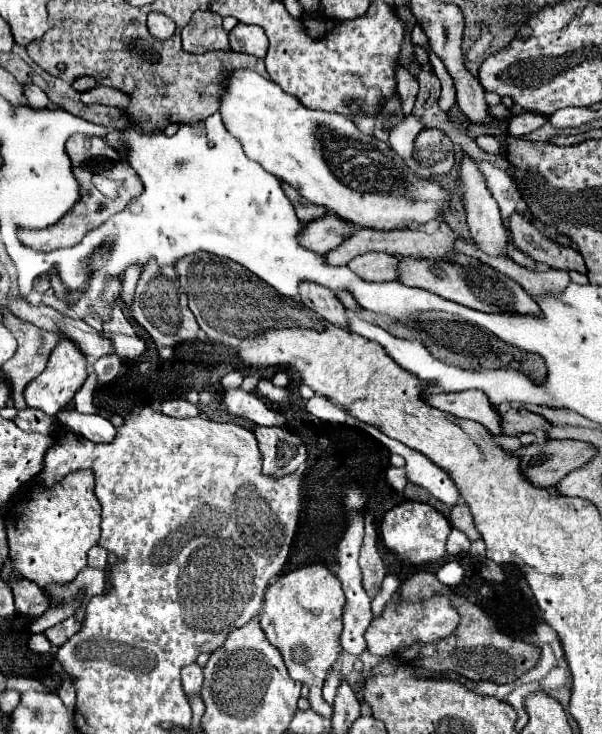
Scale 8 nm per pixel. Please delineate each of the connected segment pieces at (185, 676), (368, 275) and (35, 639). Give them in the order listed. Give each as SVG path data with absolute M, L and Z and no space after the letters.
M199 664L185 666L181 670L181 680L183 680L183 690L187 696L199 696L203 688L203 670Z
M383 252L361 254L349 262L349 268L367 282L397 280L397 258Z
M29 636L29 648L37 654L45 654L45 652L53 650L53 646L49 644L49 640L45 636Z

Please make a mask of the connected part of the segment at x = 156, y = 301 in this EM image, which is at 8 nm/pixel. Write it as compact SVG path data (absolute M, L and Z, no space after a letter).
M149 262L139 278L131 314L149 332L149 336L153 338L153 342L159 348L195 340L195 336L199 332L199 324L187 306L187 294L183 292L183 288L179 284L175 268L165 266L163 270L159 270L159 266L155 266L155 262Z

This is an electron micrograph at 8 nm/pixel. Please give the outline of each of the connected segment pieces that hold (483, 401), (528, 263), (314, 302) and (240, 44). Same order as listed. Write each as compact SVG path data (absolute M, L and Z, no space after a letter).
M467 390L467 392L457 392L457 394L439 394L439 392L425 392L423 394L425 402L431 404L433 408L439 408L443 412L449 412L457 418L467 418L475 420L481 426L489 430L489 434L499 436L499 416L495 408L487 402L487 396L481 390Z
M511 242L506 246L507 255L518 264L528 268L535 268L535 261L516 248Z
M303 282L303 286L299 286L299 294L303 306L311 308L331 324L347 328L347 308L335 294L331 294L331 290L315 286L313 282Z
M237 24L229 32L231 50L235 52L247 52L257 58L265 58L267 54L267 36L261 26L249 26L249 24Z

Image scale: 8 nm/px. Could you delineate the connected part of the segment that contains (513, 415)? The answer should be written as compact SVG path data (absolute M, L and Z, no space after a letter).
M507 410L505 414L501 414L501 430L505 436L517 436L523 432L535 432L535 430L545 430L549 428L549 424L539 418L537 414L531 414L527 410Z

